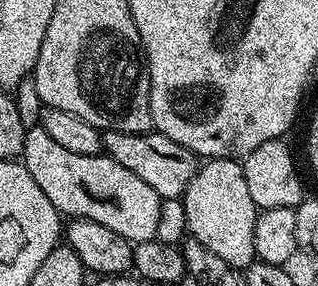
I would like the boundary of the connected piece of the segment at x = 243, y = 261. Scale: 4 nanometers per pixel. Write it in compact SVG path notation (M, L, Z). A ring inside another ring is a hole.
M212 158L203 161L182 193L181 200L189 237L204 244L208 252L220 256L224 264L245 268L254 263L256 220L260 211L248 193L248 180L244 180L244 168L239 159Z

